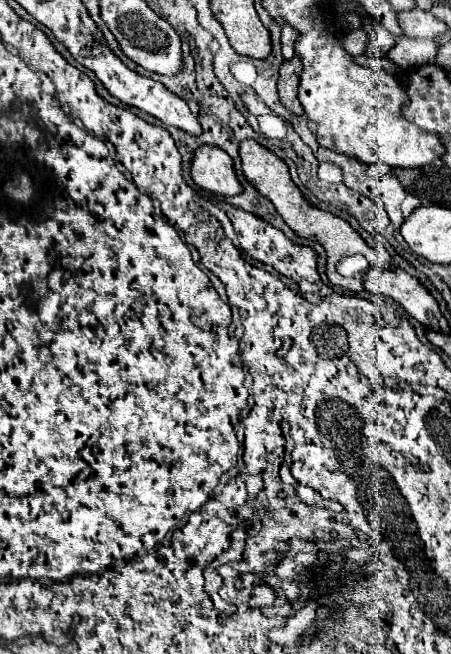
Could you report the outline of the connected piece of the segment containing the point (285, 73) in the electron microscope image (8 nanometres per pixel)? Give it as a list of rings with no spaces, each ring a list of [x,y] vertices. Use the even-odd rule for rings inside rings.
[[[294,56],[292,60],[282,62],[280,66],[280,80],[278,80],[278,92],[282,104],[296,116],[304,116],[304,108],[298,100],[298,84],[302,74],[302,60]]]

